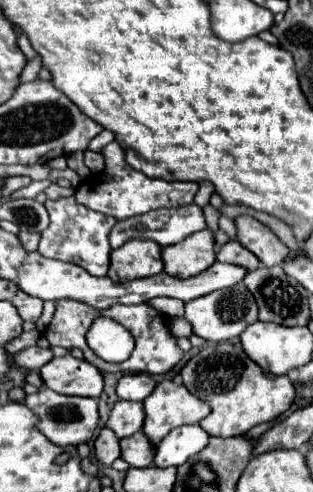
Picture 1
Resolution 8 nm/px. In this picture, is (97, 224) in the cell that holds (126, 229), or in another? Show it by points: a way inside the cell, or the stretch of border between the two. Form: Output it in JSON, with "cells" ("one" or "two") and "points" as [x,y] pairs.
{"cells":"two","points":[[112,249],[109,240],[109,234],[111,233],[113,226],[115,226],[116,221]]}

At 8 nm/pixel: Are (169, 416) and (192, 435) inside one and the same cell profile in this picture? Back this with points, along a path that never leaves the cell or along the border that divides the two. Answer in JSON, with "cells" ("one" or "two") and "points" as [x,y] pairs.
{"cells":"two","points":[[156,445],[159,445],[161,440],[173,428],[187,424],[199,425]]}

